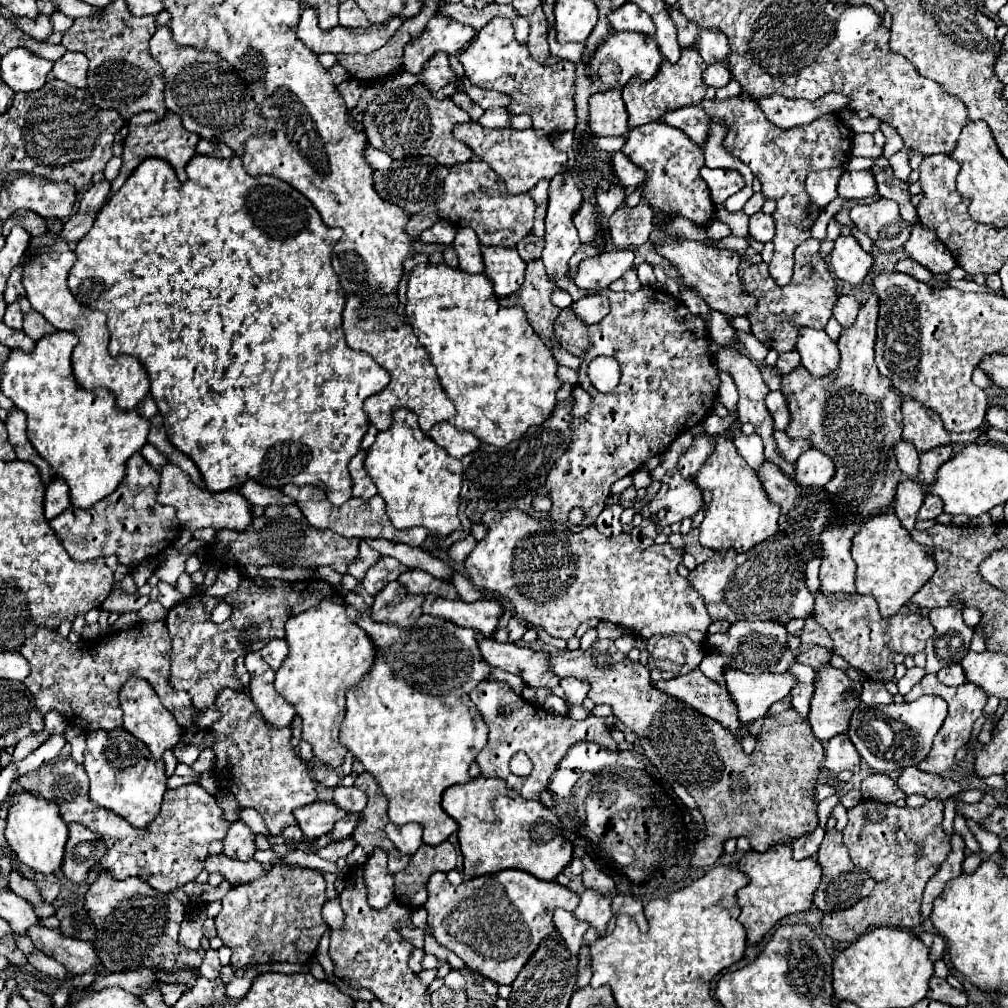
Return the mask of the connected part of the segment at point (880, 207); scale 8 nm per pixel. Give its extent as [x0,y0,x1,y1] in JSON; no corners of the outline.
[851,198,911,252]

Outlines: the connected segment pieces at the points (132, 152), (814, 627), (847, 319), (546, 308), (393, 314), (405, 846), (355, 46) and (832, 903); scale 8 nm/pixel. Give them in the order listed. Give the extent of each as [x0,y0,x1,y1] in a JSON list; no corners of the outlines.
[[109,112,201,198],[801,618,833,648],[835,296,859,328],[499,260,581,370],[343,288,455,432],[385,822,423,854],[297,8,403,54],[813,830,875,912]]

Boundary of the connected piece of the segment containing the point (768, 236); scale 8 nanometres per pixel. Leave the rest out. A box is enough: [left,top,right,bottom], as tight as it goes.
[749,212,775,242]

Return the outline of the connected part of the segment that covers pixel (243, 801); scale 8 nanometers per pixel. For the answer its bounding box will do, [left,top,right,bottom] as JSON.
[211,688,317,834]

